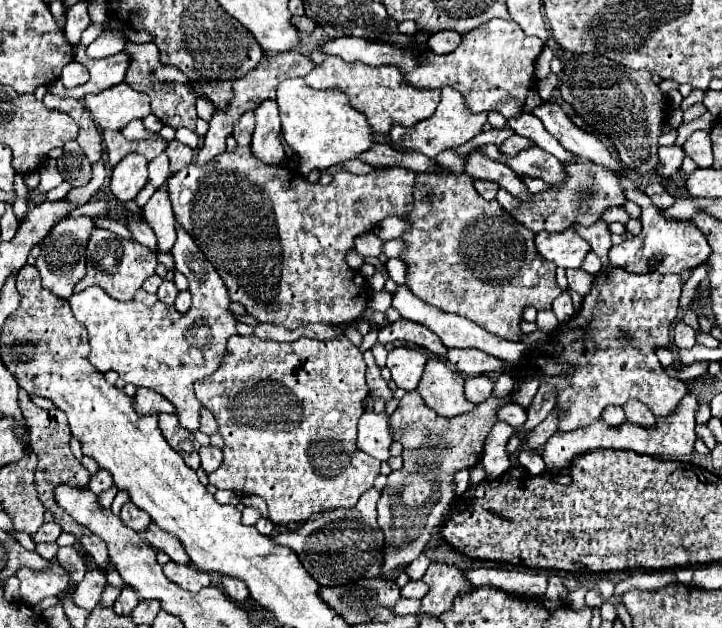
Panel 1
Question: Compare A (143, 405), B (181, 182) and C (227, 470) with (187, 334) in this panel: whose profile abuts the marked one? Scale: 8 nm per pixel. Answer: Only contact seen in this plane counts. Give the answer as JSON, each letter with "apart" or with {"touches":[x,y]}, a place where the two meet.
{"A":{"touches":[162,396]},"B":{"touches":[206,258]},"C":{"touches":[212,373]}}

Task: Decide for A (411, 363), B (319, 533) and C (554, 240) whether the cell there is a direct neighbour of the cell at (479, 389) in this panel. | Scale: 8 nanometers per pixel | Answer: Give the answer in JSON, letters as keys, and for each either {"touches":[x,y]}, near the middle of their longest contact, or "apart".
{"A":"apart","B":"apart","C":"apart"}

